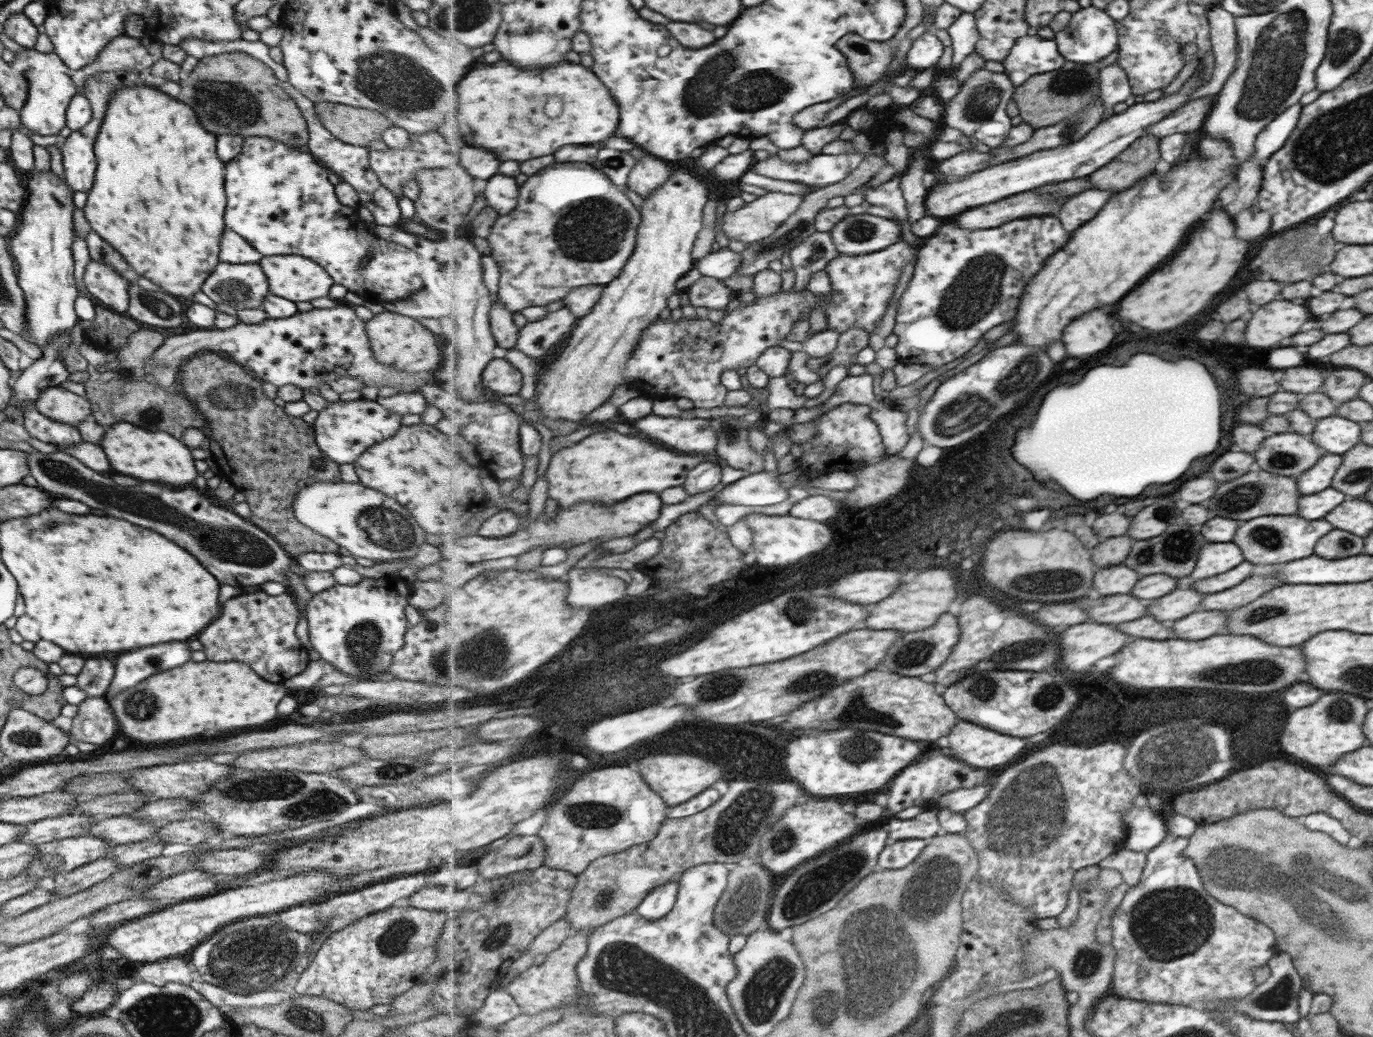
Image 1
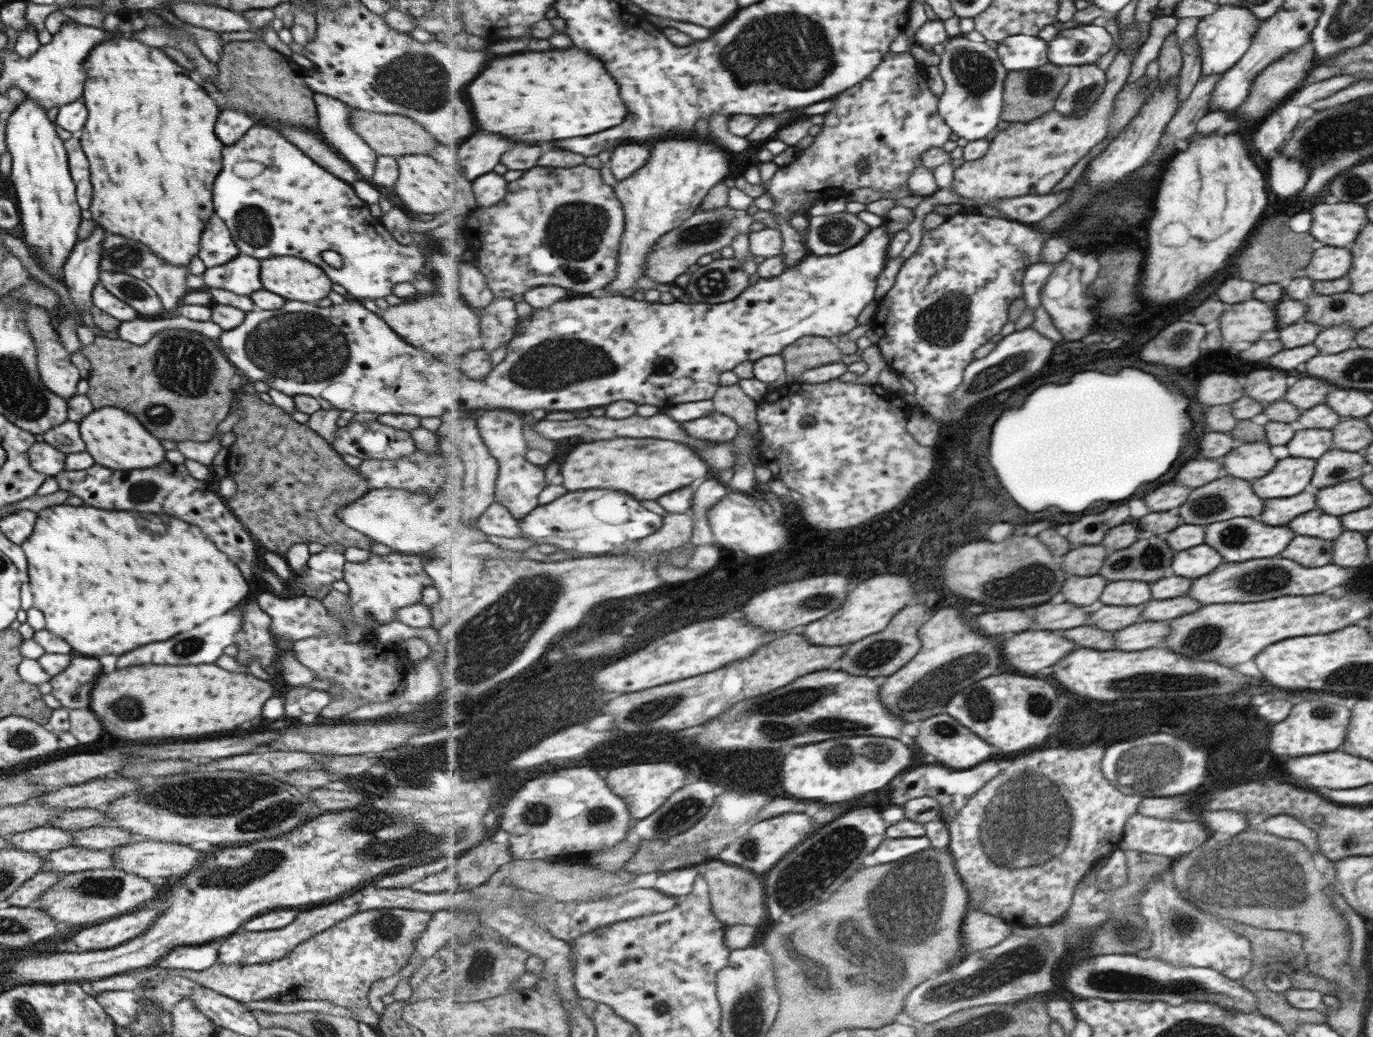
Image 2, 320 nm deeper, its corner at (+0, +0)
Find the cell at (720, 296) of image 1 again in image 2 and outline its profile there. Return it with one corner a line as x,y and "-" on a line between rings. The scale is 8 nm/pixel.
734,257
715,259
700,266
685,289
696,303
727,303
751,286
749,275
743,270
743,264

